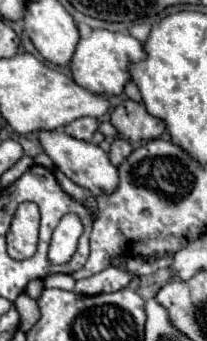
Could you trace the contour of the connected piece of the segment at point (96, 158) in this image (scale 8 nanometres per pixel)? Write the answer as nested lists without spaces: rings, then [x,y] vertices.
[[[40,132],[40,144],[44,148],[44,152],[52,158],[52,162],[78,186],[82,186],[84,190],[88,190],[92,196],[100,196],[100,194],[112,194],[118,188],[118,168],[110,162],[108,154],[92,144],[92,142],[84,142],[84,140],[76,140],[70,138],[64,132]]]

